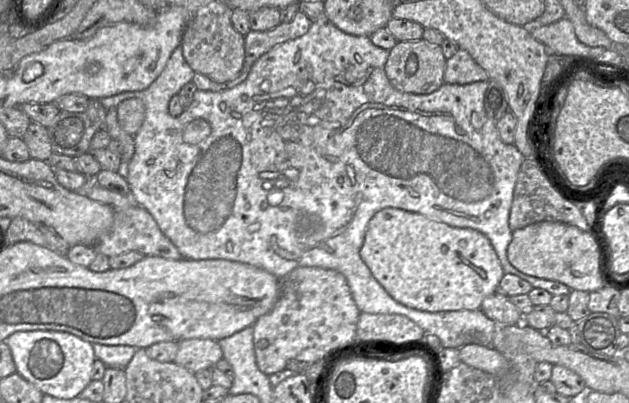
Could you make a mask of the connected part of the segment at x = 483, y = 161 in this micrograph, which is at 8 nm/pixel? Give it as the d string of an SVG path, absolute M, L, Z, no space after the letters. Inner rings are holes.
M312 21L311 27L303 36L276 45L269 52L259 57L247 78L232 89L220 92L196 90L191 105L177 117L169 114L168 105L171 98L179 93L181 88L192 81L195 72L186 62L182 47L178 46L171 54L164 70L158 78L145 90L137 92L122 92L102 98L99 101L108 110L117 108L124 100L140 99L145 106L145 118L141 128L133 137L135 152L130 162L120 173L130 187L130 194L139 206L146 209L156 221L162 233L177 247L184 259L206 260L224 259L245 263L263 269L277 278L283 278L293 269L300 266L321 267L340 272L347 280L353 299L360 312L370 314L400 314L408 317L421 327L425 333L436 335L443 348L459 349L467 344L492 346L492 338L498 325L489 319L481 309L427 312L405 306L396 301L377 281L372 272L362 260L360 249L363 245L365 232L369 221L380 210L393 207L421 214L428 219L445 223L452 227L471 228L483 233L491 242L504 274L513 274L529 282L533 288L541 288L555 295L569 295L571 289L563 283L540 279L526 275L513 267L507 259L507 248L512 240L509 227L509 215L513 200L513 192L517 175L525 157L514 144L505 144L500 139L494 122L484 108L484 94L489 81L478 81L469 84L447 84L430 94L412 94L397 90L385 73L385 64L389 51L374 45L369 36L347 34L330 22ZM195 119L206 120L211 132L207 138L198 144L187 144L182 139L185 127Z

